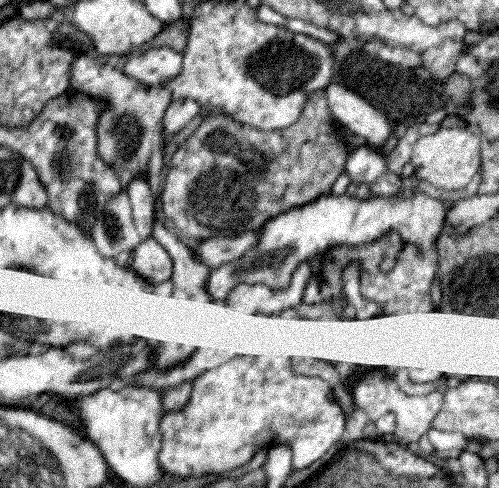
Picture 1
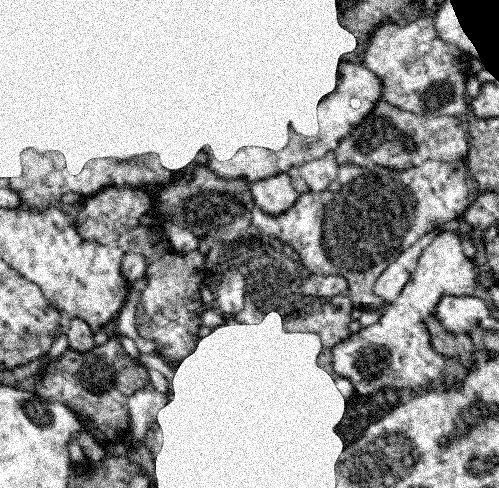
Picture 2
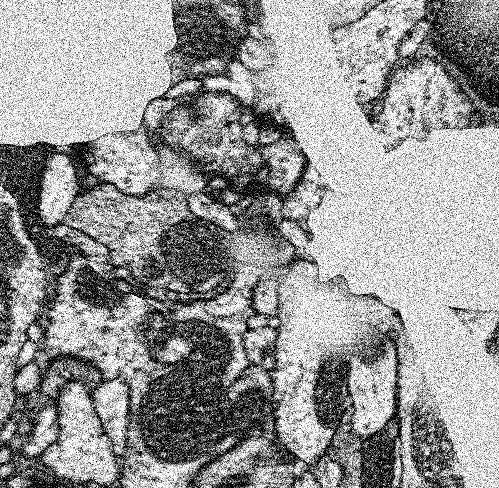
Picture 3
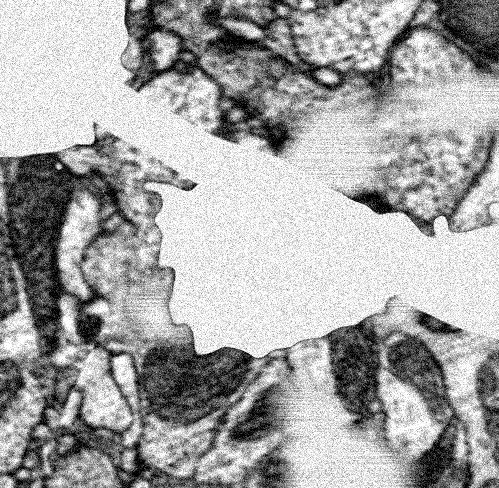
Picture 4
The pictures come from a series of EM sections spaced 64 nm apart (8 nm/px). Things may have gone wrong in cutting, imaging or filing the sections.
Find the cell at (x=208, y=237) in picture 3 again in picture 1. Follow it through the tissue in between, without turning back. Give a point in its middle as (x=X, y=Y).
(x=221, y=185)

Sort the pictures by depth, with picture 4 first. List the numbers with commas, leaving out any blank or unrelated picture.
4, 2, 3, 1

